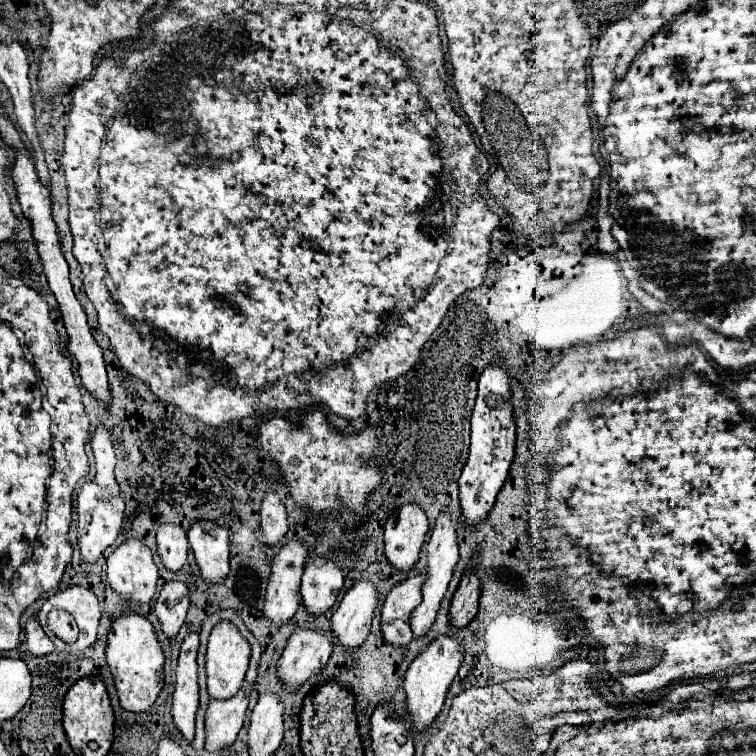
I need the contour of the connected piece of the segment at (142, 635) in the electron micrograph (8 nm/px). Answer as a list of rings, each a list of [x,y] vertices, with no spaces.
[[[123,613],[119,619],[113,621],[109,637],[107,637],[107,651],[105,659],[109,665],[109,671],[113,675],[113,683],[117,689],[119,703],[125,711],[131,713],[143,713],[147,711],[163,687],[163,651],[155,637],[153,625],[137,613]]]

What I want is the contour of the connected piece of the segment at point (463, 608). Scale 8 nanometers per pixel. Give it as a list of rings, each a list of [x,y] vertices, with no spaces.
[[[467,571],[451,599],[449,605],[449,623],[451,627],[467,627],[479,609],[479,577],[473,571]]]

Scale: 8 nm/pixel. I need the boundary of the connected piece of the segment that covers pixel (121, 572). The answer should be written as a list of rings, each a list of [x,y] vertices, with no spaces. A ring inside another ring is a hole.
[[[129,539],[119,545],[107,559],[107,581],[111,589],[137,605],[145,605],[157,591],[157,565],[147,545]]]

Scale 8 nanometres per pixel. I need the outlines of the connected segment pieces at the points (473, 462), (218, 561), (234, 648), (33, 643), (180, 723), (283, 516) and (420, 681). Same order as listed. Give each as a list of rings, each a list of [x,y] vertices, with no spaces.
[[[491,365],[483,371],[479,377],[479,395],[473,407],[471,415],[471,447],[469,447],[469,459],[463,467],[463,473],[459,477],[459,501],[461,501],[461,515],[465,519],[467,527],[473,527],[481,521],[485,521],[487,513],[491,511],[495,497],[499,489],[503,487],[513,453],[515,453],[515,421],[513,421],[513,405],[509,395],[511,379],[509,375],[497,367]]]
[[[197,521],[189,533],[189,545],[195,553],[201,577],[207,583],[221,583],[229,573],[229,533],[223,527],[209,527]]]
[[[219,623],[209,637],[207,645],[207,655],[205,655],[205,669],[207,669],[207,693],[211,699],[229,699],[233,697],[243,681],[245,681],[245,671],[249,665],[249,643],[241,637],[241,633],[231,625],[231,623]]]
[[[31,617],[25,625],[25,633],[27,633],[27,651],[35,657],[43,657],[49,655],[53,651],[53,641],[51,637],[47,637],[37,621],[37,617]]]
[[[189,633],[181,645],[181,653],[177,659],[175,691],[173,691],[173,707],[171,707],[173,721],[187,743],[191,743],[195,735],[195,713],[199,705],[197,661],[195,661],[197,647],[199,647],[199,633]]]
[[[267,493],[265,499],[263,499],[263,505],[261,505],[261,531],[263,531],[263,537],[265,537],[265,545],[269,545],[269,547],[281,543],[281,539],[289,531],[289,527],[287,527],[287,509],[275,493]]]
[[[441,635],[409,665],[405,679],[403,679],[403,687],[405,687],[405,695],[407,695],[409,721],[411,721],[411,727],[417,729],[417,733],[429,729],[433,725],[435,717],[439,715],[439,711],[443,709],[447,689],[449,689],[453,677],[457,675],[461,661],[463,661],[463,647],[459,645],[459,641],[455,641],[447,635]]]

